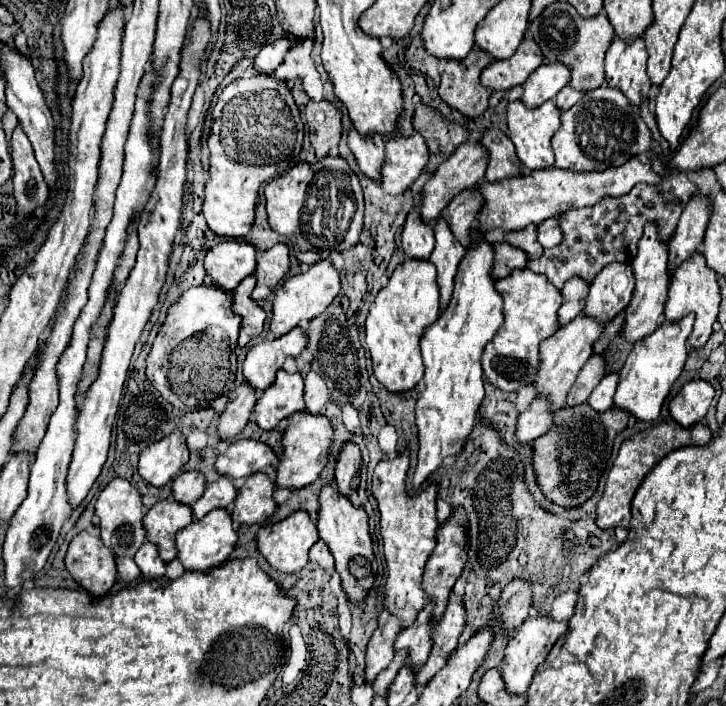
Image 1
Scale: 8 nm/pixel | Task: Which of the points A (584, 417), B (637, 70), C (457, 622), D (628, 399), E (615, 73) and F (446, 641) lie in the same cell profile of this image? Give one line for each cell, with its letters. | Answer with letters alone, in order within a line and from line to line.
A
B E
C F
D

